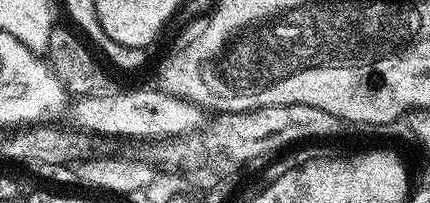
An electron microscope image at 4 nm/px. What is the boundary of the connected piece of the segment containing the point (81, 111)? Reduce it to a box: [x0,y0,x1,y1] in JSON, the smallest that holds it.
[74,87,205,141]

